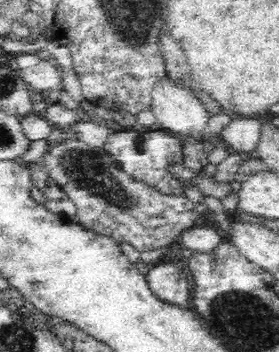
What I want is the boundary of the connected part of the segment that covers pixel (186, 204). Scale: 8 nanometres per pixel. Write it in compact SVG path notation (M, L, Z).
M66 135L51 145L41 158L50 178L63 187L67 198L77 207L74 219L87 228L131 244L139 252L170 249L181 233L197 224L195 203L185 195L165 194L152 182L139 182L127 174L104 148L94 148Z

